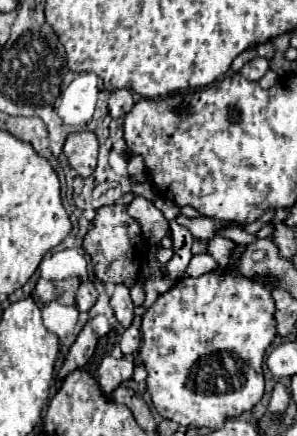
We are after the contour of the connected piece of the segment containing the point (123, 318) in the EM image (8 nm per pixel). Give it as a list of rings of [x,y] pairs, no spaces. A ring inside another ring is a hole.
[[[116,285],[110,297],[110,307],[114,309],[116,319],[120,321],[120,325],[130,327],[132,319],[134,319],[134,305],[130,299],[130,289],[126,285]]]

